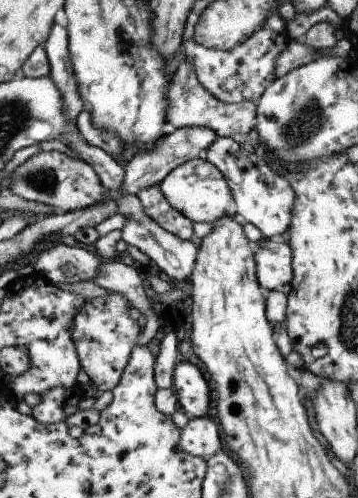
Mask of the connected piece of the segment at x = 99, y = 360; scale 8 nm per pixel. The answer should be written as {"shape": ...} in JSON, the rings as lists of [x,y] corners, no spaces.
{"shape":[[[111,292],[104,297],[87,299],[85,307],[77,313],[75,321],[71,321],[73,341],[77,355],[81,359],[81,371],[99,391],[111,392],[119,385],[131,354],[141,335],[141,325],[131,317],[133,305],[125,295],[119,292]]]}

